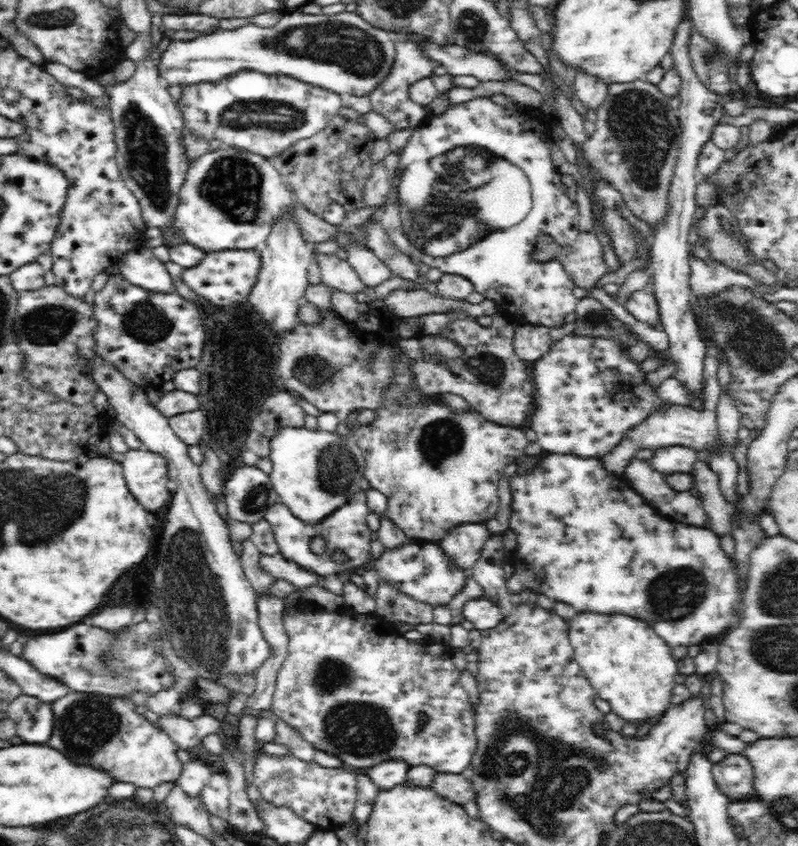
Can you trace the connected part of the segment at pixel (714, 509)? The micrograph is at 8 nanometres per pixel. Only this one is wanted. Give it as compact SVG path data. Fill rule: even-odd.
M704 462L698 463L690 472L701 500L704 511L704 526L712 531L718 539L732 530L730 501L723 495L721 482L716 473Z

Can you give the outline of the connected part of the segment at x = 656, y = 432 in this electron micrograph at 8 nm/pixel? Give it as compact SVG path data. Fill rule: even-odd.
M710 347L707 348L704 376L708 381L708 387L706 388L706 408L698 411L686 406L680 406L680 404L665 404L664 402L651 407L648 410L648 414L640 422L636 422L636 424L628 426L626 430L620 432L620 440L601 459L605 469L614 473L625 473L624 464L626 464L626 460L630 456L633 457L638 450L644 450L644 448L657 450L672 444L684 444L702 451L702 448L706 444L710 444L710 442L714 442L716 438L719 438L714 410L717 408L722 389L721 382L719 381L718 362L712 357L712 349Z

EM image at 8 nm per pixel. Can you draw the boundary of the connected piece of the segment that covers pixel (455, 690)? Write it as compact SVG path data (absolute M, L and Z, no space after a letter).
M315 601L296 602L296 607L284 607L282 610L282 624L289 636L287 659L278 671L274 696L269 709L271 709L282 722L286 722L292 731L300 734L302 739L312 744L315 749L328 752L336 756L344 765L352 768L371 768L382 762L400 760L410 767L426 766L438 773L446 772L459 774L472 766L473 757L478 746L478 738L475 736L476 705L468 701L468 693L460 683L460 671L452 664L452 660L444 656L436 656L432 652L422 650L420 644L414 640L408 640L402 636L388 636L378 626L374 626L372 615L360 614L347 605L338 606L338 610L328 610Z

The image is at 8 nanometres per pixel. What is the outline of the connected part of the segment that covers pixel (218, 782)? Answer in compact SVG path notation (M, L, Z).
M213 774L198 796L207 814L227 822L230 820L229 797L229 778L222 774Z

